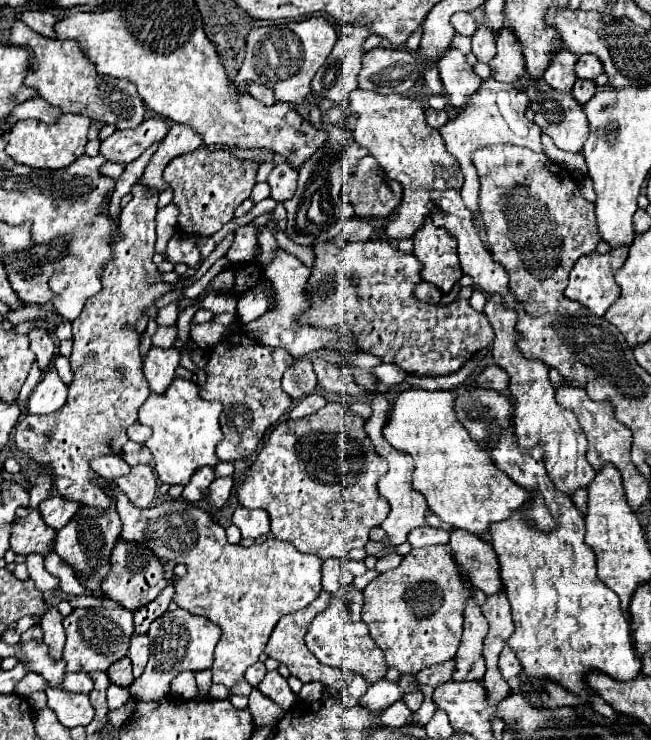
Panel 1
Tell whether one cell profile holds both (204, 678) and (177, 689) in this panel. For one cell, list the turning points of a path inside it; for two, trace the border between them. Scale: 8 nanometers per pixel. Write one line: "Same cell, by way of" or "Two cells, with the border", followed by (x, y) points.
Two cells, with the border (194, 672), (195, 680), (198, 686), (198, 694), (195, 699)

